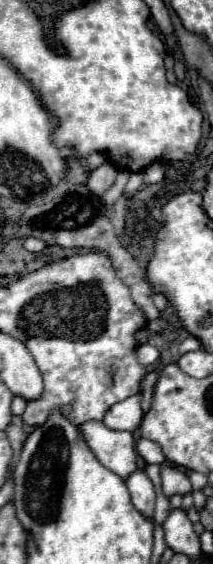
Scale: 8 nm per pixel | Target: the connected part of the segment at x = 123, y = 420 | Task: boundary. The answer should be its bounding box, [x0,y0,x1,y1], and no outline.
[103,394,143,432]

